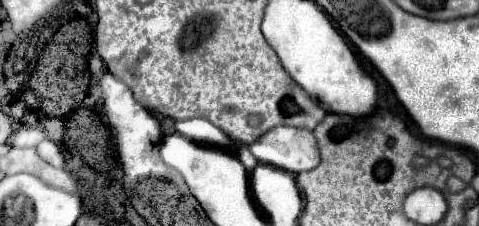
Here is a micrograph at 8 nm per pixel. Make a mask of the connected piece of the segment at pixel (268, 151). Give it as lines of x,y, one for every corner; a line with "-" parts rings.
274,127
250,143
250,153
260,163
270,163
290,173
310,171
320,163
318,143
312,131
300,127

